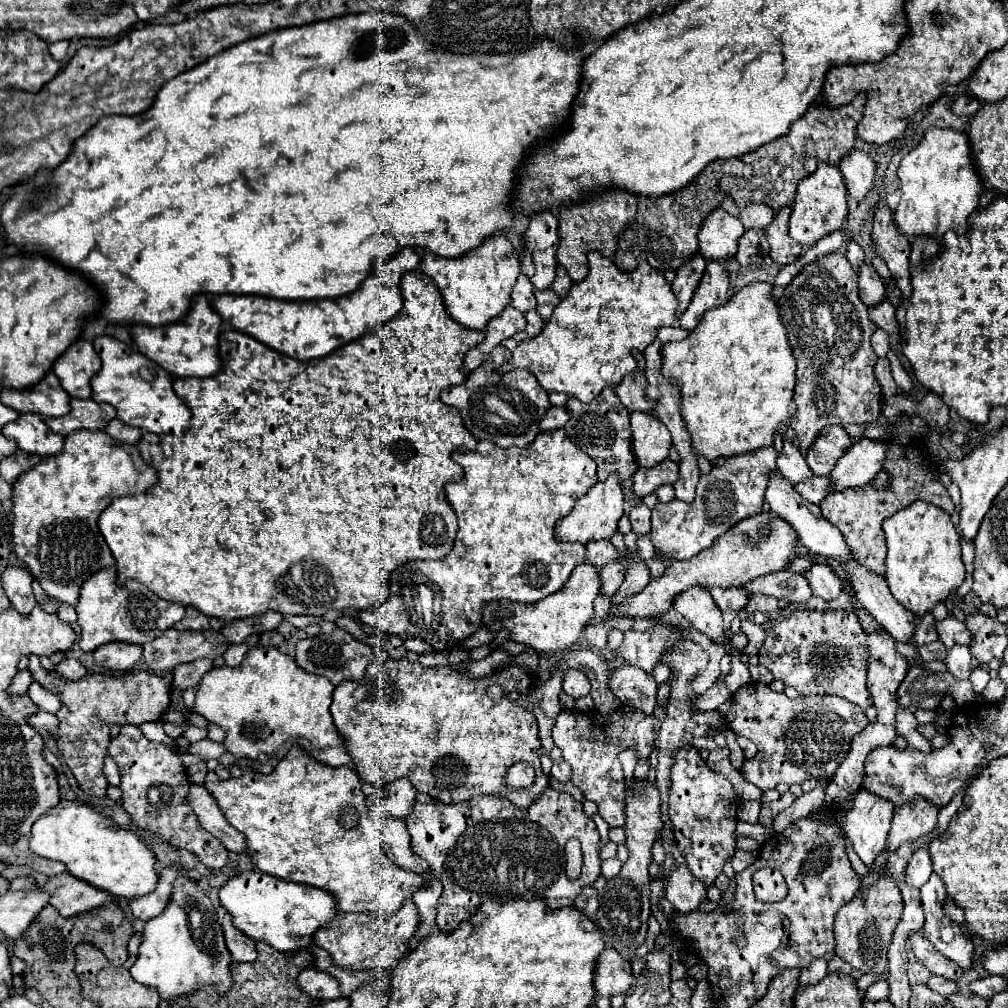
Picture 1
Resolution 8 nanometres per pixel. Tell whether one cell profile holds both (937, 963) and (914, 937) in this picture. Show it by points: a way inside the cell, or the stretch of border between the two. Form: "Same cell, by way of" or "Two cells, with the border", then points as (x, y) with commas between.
Same cell, by way of (927, 954)

